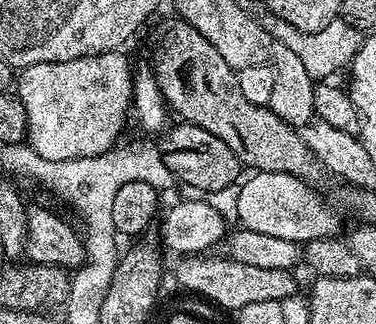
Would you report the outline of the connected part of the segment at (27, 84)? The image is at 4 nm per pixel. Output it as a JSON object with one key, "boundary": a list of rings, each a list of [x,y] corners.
{"boundary":[[[109,50],[108,52],[104,52],[103,54],[85,54],[84,56],[80,56],[76,60],[64,60],[63,62],[45,62],[44,64],[32,64],[31,66],[25,67],[21,71],[22,74],[19,76],[17,75],[16,78],[16,93],[18,99],[24,104],[24,112],[26,113],[26,132],[28,135],[28,144],[32,149],[35,150],[37,154],[40,156],[44,156],[44,160],[76,160],[77,158],[95,158],[96,156],[100,156],[101,154],[113,151],[115,149],[116,143],[114,141],[117,140],[118,137],[122,134],[122,129],[126,126],[126,118],[128,122],[128,115],[131,113],[132,110],[132,103],[134,101],[134,76],[132,73],[132,65],[130,66],[130,62],[128,59],[125,58],[125,53],[116,51],[116,50]]]}

